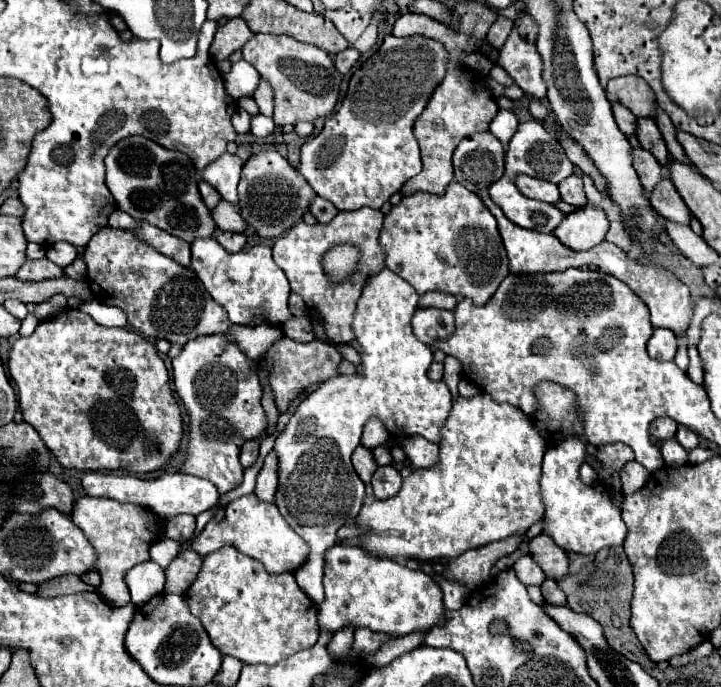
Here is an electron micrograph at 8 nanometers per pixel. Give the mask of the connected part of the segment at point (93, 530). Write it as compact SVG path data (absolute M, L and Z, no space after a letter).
M80 497L74 503L72 521L82 529L88 541L94 545L98 553L96 569L102 577L98 591L106 597L106 601L114 607L124 607L130 603L130 593L124 583L124 573L134 565L148 561L148 549L154 543L152 533L148 531L148 523L158 519L150 509L134 505L134 503L118 503L114 499L96 499L96 497Z

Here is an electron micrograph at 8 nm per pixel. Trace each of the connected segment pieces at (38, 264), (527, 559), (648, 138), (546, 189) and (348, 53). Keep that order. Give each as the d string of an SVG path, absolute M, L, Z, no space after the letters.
M38 259L38 261L26 261L18 273L16 279L20 281L44 281L44 279L58 279L64 277L64 269L54 265L50 259Z
M522 555L522 557L514 563L512 569L516 571L516 577L518 577L526 587L528 587L528 585L542 585L542 581L546 579L544 573L542 573L542 569L534 563L534 559L532 559L530 555Z
M640 117L638 119L638 129L636 129L636 137L640 141L640 145L644 149L648 149L662 165L668 159L668 151L666 151L666 143L654 123L652 117Z
M518 175L514 183L520 189L520 193L530 199L538 199L538 201L546 201L546 203L560 201L558 187L550 181L542 181L542 179L528 177L528 175Z
M348 47L348 49L340 51L340 53L336 55L336 59L334 59L336 69L338 69L340 73L348 73L348 71L354 67L354 63L358 61L358 57L360 57L360 51L354 49L354 47Z

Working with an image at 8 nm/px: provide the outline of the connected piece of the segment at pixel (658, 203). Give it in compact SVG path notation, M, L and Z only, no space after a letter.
M664 177L660 181L660 185L656 185L656 189L652 191L650 197L650 205L666 219L676 221L676 223L690 223L690 209L686 207L686 203L682 201L682 197L678 195L678 191L674 189L672 181L668 177Z

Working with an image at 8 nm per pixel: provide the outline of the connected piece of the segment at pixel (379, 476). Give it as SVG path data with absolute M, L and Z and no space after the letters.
M392 465L378 467L372 477L372 489L374 489L376 499L388 499L388 497L396 495L400 485L402 485L402 477Z

